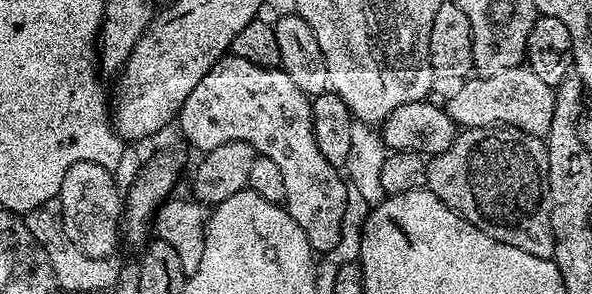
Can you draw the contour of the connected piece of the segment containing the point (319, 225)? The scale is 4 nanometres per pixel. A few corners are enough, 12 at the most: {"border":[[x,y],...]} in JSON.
{"border":[[221,58],[176,126],[205,152],[243,142],[284,175],[315,252],[342,238],[348,182],[281,68]]}

